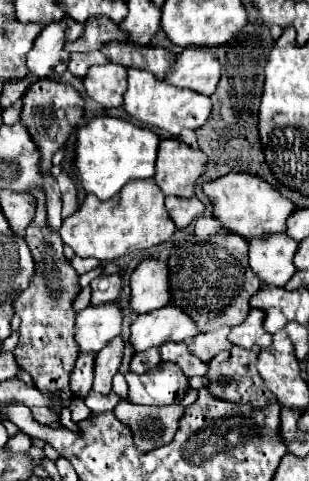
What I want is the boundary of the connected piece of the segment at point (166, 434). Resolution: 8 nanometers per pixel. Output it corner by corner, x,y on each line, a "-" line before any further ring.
121,400
113,412
121,422
131,426
135,442
141,450
153,450
171,442
177,430
179,414
183,414
183,406
137,406

